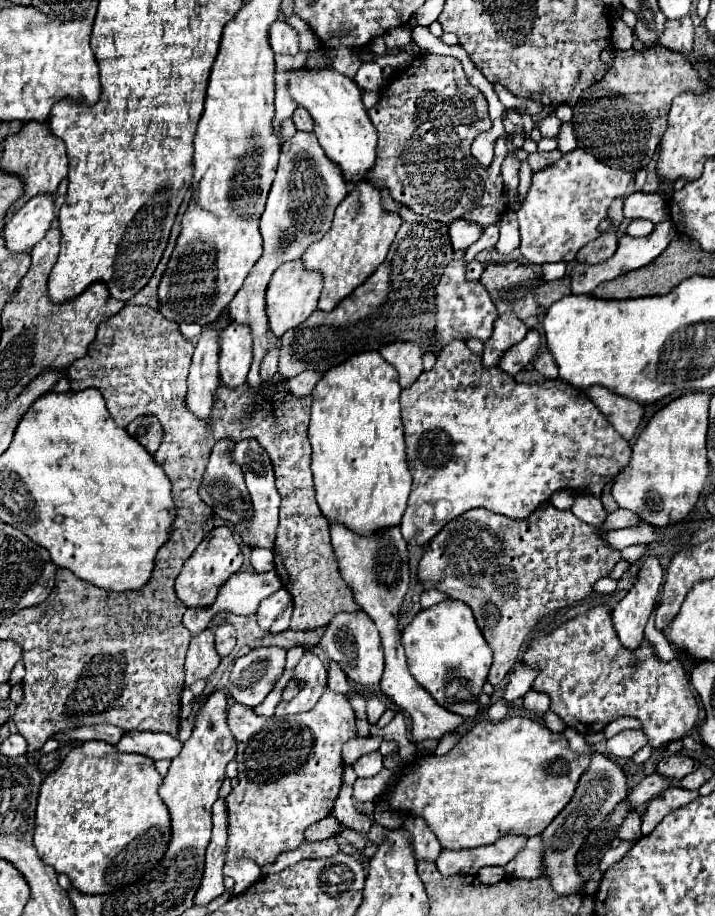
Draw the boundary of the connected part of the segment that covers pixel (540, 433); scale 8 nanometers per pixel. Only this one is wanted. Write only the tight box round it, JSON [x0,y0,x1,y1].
[401,339,631,545]

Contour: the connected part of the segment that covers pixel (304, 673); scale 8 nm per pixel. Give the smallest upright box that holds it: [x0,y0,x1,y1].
[275,651,327,715]

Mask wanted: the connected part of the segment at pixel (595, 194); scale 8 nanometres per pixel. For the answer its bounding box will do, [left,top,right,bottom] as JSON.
[517,149,631,263]

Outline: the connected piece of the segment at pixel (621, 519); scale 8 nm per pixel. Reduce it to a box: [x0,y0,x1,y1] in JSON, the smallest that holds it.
[607,509,639,529]

